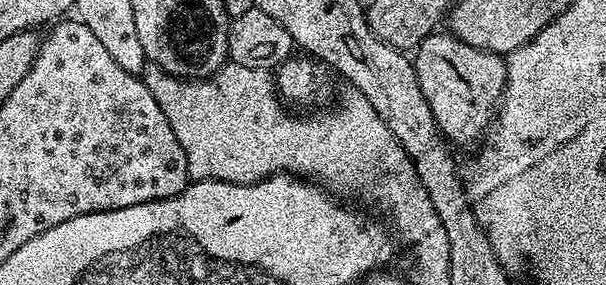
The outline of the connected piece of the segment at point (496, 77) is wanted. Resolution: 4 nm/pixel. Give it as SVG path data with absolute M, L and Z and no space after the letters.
M452 34L441 35L429 36L415 49L413 68L419 78L419 90L423 90L423 98L427 98L427 106L431 106L431 114L446 141L476 145L490 131L505 94L505 60L498 53L467 46Z

